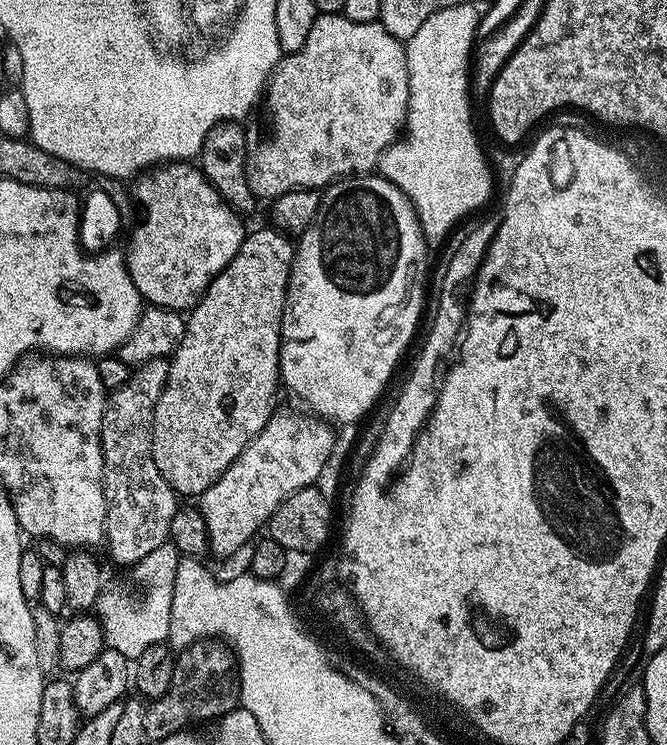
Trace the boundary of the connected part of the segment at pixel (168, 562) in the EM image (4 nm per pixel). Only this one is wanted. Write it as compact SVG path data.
M169 542L158 546L158 550L146 554L146 558L135 564L136 580L144 584L144 601L141 604L135 604L124 592L111 590L105 591L96 601L95 611L98 613L100 627L104 630L105 645L118 650L118 654L122 654L125 660L135 662L143 652L150 650L150 646L167 641L172 621L170 606L174 594L174 574L181 559L181 553Z

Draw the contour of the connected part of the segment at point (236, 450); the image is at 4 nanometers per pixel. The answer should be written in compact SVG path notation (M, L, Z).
M275 227L260 228L257 232L249 231L244 237L242 246L238 250L235 258L228 263L220 273L212 279L210 286L204 292L204 297L193 306L187 313L184 326L184 336L180 340L176 351L172 353L167 361L168 377L164 383L164 389L160 392L160 397L156 403L156 409L152 415L152 453L154 454L154 464L158 466L158 472L166 482L181 497L192 496L199 498L218 478L229 468L242 454L242 450L250 441L263 430L266 422L274 415L272 403L276 400L276 388L281 387L280 382L280 323L284 313L284 296L288 293L288 273L292 270L292 257L294 255L294 244L285 233Z

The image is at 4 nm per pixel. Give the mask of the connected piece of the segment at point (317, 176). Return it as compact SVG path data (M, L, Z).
M326 12L317 15L314 26L310 26L310 38L306 38L306 46L297 52L281 55L280 62L271 76L268 77L266 91L262 97L263 107L268 107L268 116L272 119L272 137L261 144L253 143L248 154L248 181L252 193L261 201L271 202L276 197L286 194L290 190L310 188L323 189L334 180L346 176L368 174L380 163L380 156L386 151L389 144L396 143L406 124L408 114L408 49L405 41L394 38L384 29L384 25L377 22L350 22L340 12Z

